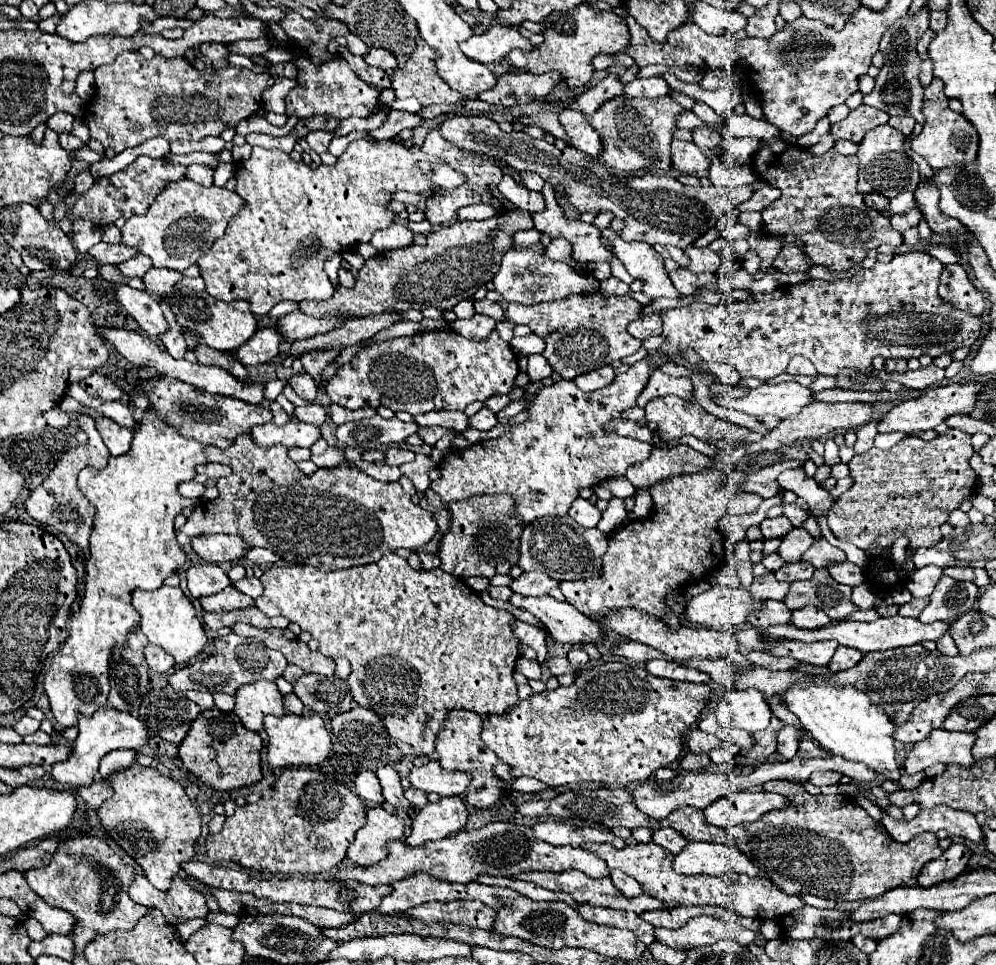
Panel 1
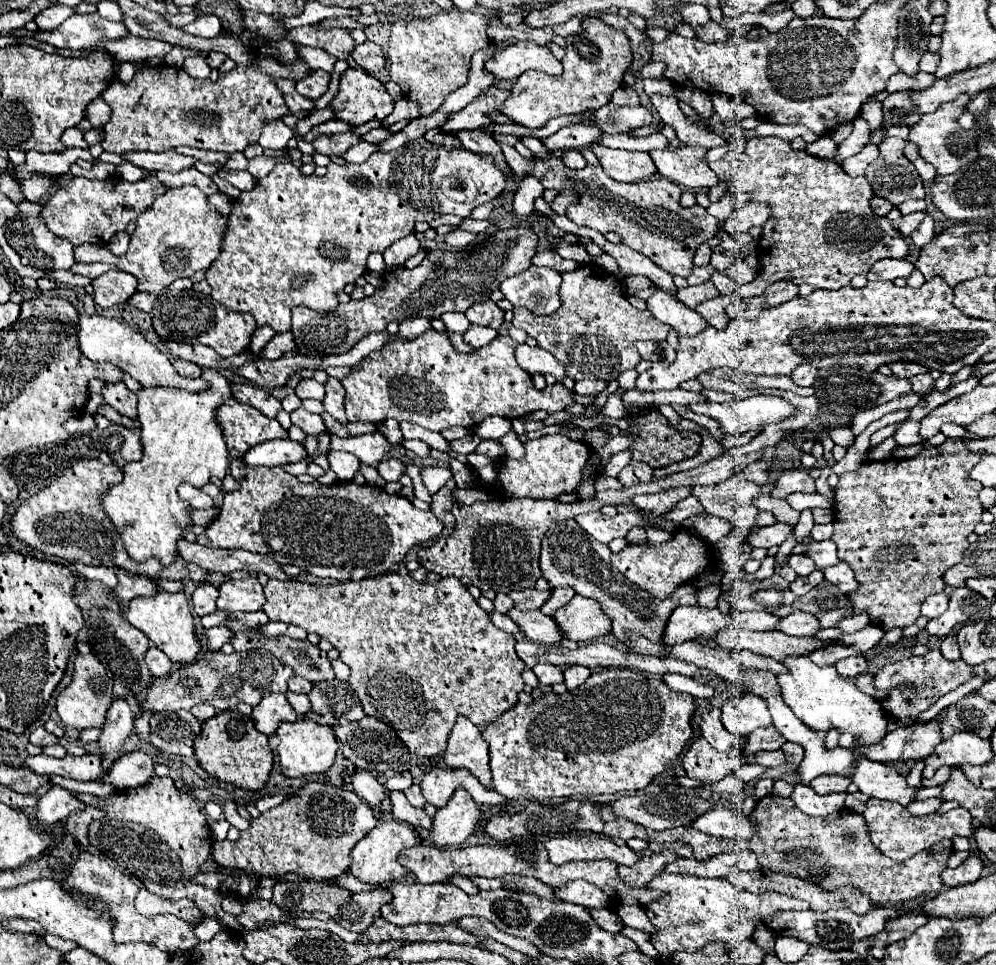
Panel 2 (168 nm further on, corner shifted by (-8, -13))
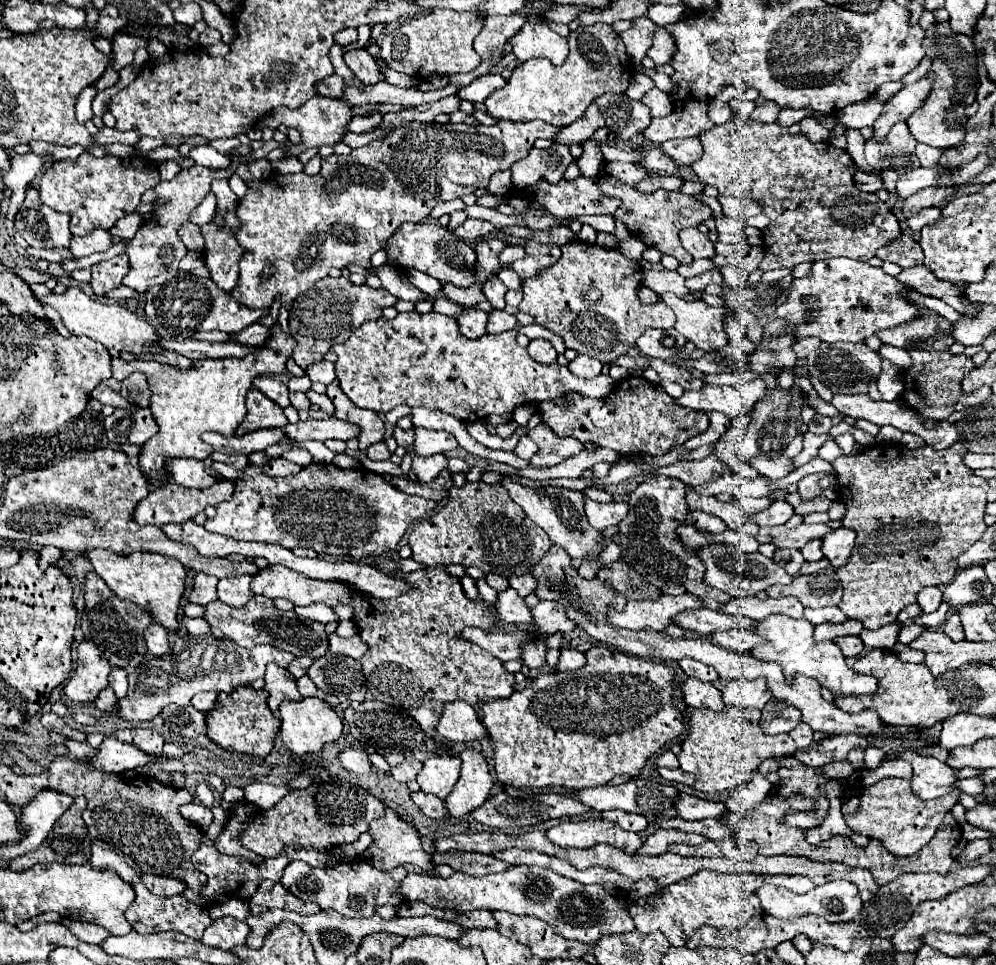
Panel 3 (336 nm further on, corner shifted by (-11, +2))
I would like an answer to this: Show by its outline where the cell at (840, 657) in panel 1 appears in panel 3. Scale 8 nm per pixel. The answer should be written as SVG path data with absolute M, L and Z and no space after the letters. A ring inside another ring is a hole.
M836 637L834 643L842 649L844 657L858 657L864 649L864 643L860 637Z

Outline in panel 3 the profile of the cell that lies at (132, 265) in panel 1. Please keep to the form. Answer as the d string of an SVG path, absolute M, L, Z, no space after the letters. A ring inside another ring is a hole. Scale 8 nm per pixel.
M116 255L108 261L100 261L96 265L92 265L92 289L96 295L104 295L106 291L118 287L124 279L124 275L128 273L130 265L128 265L128 257L126 255Z

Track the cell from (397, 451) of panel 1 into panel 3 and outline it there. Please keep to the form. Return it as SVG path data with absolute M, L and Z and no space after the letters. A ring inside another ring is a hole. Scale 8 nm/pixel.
M380 441L380 443L376 443L376 445L370 445L370 447L366 449L366 455L368 455L370 459L374 459L374 461L390 459L390 451L386 449L386 443L384 443L384 441Z

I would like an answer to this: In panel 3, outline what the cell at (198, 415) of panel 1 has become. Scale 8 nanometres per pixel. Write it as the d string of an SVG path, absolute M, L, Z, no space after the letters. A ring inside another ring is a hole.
M250 389L246 395L246 417L238 425L236 435L256 431L256 429L266 429L266 427L284 427L288 419L284 417L282 409L270 401L266 395L262 395L258 389Z

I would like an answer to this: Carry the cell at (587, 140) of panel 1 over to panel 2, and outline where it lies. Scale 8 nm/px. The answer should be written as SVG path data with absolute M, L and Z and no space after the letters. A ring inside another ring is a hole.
M593 142L591 152L599 158L605 172L619 182L637 182L647 180L657 172L651 156L647 152L627 152L627 150L615 150L607 148L605 144Z

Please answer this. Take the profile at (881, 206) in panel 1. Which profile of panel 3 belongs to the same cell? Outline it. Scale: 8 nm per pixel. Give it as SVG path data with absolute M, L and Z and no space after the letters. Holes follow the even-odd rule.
M856 167L856 175L854 175L856 187L860 187L860 191L868 191L868 193L876 193L878 189L882 189L882 179L874 173L866 173L860 167Z

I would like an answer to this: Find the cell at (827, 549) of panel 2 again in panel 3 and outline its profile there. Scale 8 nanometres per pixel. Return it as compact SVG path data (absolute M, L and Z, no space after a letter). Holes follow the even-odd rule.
M798 525L794 529L782 527L762 527L756 535L758 543L772 543L776 547L796 547L802 549L812 539L822 539L828 531L832 531L828 525Z

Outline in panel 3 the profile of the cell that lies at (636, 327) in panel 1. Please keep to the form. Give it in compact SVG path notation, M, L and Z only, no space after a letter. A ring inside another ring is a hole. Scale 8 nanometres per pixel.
M674 327L668 331L660 329L648 329L638 341L638 349L650 357L660 357L664 361L670 361L676 353L680 353L686 345L686 337L680 335Z

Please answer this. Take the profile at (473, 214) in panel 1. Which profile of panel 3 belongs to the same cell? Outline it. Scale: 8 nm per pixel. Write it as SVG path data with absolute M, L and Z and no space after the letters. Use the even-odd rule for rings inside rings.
M552 143L548 149L530 149L528 157L516 161L512 165L511 179L516 189L524 189L528 185L536 185L542 179L550 183L558 183L564 177L566 167L574 161L568 145Z

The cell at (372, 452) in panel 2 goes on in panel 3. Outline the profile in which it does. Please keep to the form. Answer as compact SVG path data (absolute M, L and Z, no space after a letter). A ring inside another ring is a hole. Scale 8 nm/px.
M336 417L330 419L308 419L308 421L300 421L296 425L286 425L282 427L286 439L294 439L294 441L306 441L306 439L316 439L316 441L326 441L326 439L342 439L348 441L352 437L358 435L356 425L350 425L346 421L340 421Z

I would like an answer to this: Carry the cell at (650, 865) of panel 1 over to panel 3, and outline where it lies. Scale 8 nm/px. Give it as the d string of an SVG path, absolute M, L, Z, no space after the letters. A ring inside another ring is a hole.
M698 871L692 877L686 877L678 883L668 885L660 895L646 897L640 905L632 905L630 913L634 925L642 933L662 931L670 945L686 945L694 931L702 925L714 927L740 927L746 925L756 913L760 913L760 901L756 889L762 883L774 883L788 887L794 893L808 893L814 889L814 883L802 875L726 875L716 871Z

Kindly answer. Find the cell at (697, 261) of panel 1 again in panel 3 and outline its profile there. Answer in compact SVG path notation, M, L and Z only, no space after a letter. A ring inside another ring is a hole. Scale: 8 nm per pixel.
M726 265L720 269L722 277L724 277L724 283L728 287L744 287L746 285L746 279L748 279L748 273L740 267L734 267L734 265Z

